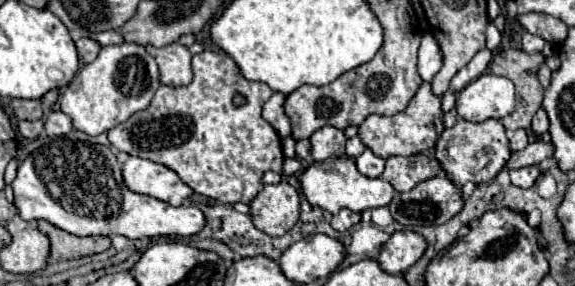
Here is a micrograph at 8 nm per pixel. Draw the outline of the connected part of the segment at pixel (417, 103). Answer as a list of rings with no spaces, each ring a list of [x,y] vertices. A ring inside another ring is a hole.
[[[423,82],[417,90],[417,94],[411,98],[405,112],[399,112],[395,116],[369,116],[359,126],[359,138],[361,142],[379,158],[391,158],[391,156],[413,156],[419,152],[425,152],[435,146],[435,140],[439,138],[439,132],[443,132],[443,110],[441,110],[441,98],[437,98],[431,92],[431,84]]]

